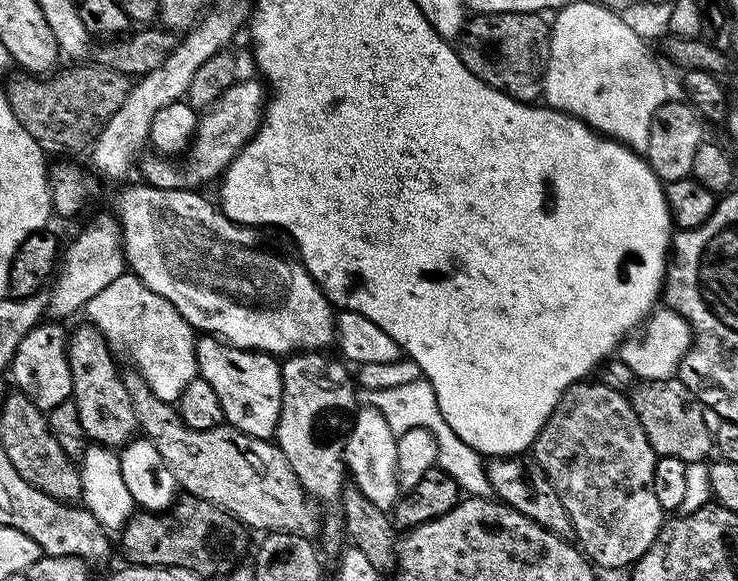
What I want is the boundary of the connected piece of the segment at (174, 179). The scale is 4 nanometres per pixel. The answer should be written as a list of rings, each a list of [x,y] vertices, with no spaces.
[[[237,79],[235,84],[230,85],[222,94],[222,98],[218,98],[218,102],[212,105],[199,117],[196,125],[195,133],[190,141],[190,147],[187,149],[186,157],[188,161],[179,168],[178,165],[172,164],[171,159],[165,158],[160,154],[145,155],[139,161],[138,170],[142,175],[143,183],[152,184],[155,188],[192,188],[199,182],[200,176],[208,176],[211,172],[216,174],[223,173],[224,169],[231,164],[233,158],[240,153],[241,148],[260,131],[262,123],[262,113],[266,107],[266,88],[259,84],[256,80]]]

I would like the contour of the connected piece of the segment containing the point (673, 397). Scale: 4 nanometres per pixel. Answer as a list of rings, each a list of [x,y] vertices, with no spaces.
[[[678,378],[671,380],[645,380],[637,383],[630,393],[634,414],[646,430],[646,438],[657,456],[682,458],[689,464],[707,461],[714,448],[714,432],[708,428],[706,409],[695,394]]]

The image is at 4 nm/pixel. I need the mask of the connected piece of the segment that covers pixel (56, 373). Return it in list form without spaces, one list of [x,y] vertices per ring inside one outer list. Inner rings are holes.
[[[41,322],[19,343],[10,365],[10,380],[19,391],[34,402],[34,406],[50,409],[58,406],[72,394],[72,379],[68,365],[68,336],[60,322]]]

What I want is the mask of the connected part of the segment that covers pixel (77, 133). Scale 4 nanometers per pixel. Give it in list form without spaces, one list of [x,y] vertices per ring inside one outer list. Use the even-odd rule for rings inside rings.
[[[68,66],[47,78],[27,74],[7,85],[8,101],[22,126],[37,140],[45,153],[80,152],[92,144],[104,124],[126,99],[129,77],[107,66]]]

